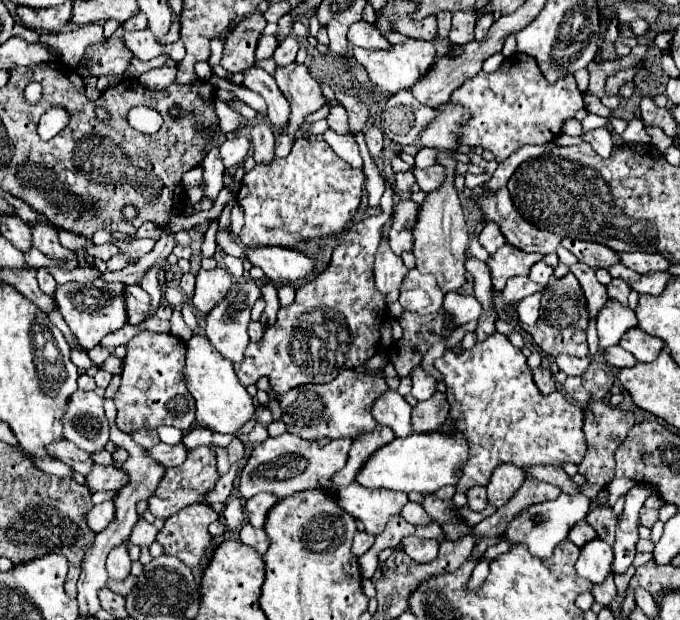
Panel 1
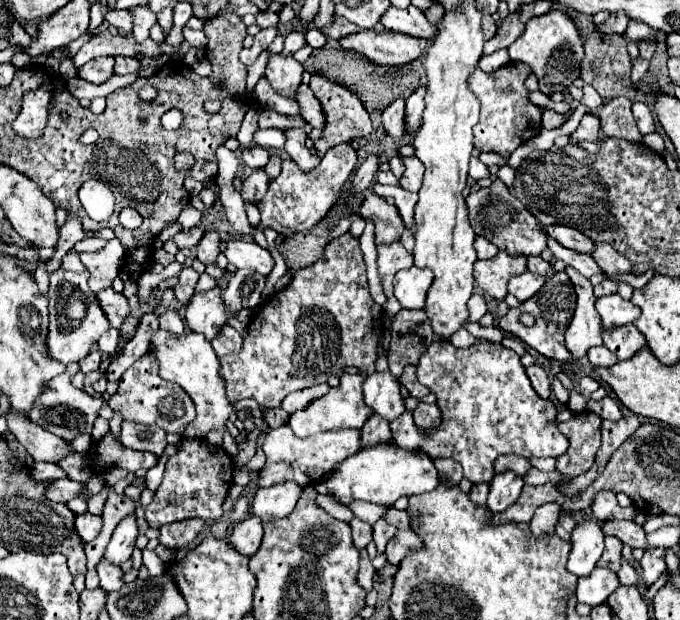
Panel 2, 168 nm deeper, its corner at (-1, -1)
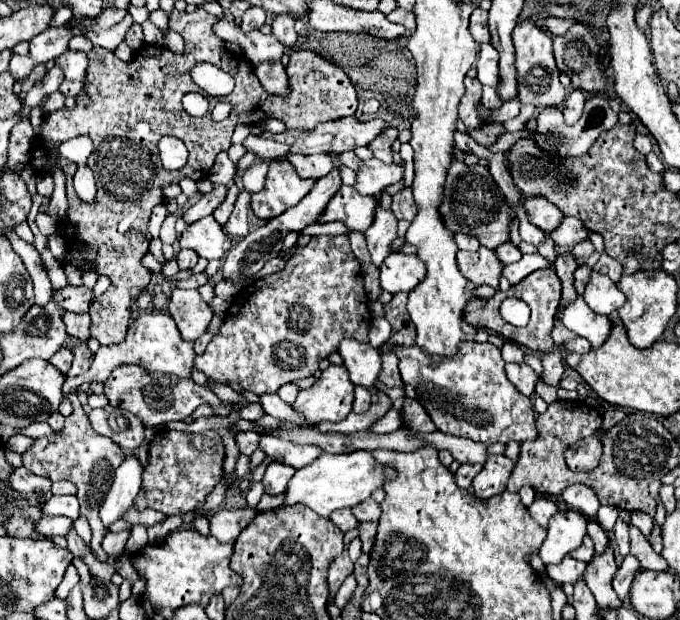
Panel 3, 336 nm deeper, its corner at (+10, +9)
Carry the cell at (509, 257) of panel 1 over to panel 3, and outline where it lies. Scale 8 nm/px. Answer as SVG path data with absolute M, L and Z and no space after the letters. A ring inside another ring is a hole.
M481 247L479 251L459 251L457 265L465 279L473 285L491 285L499 287L499 277L503 271L503 263L497 259L493 249Z

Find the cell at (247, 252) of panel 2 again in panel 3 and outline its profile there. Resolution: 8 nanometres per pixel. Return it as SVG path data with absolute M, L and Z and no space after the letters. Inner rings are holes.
M213 215L203 217L189 225L189 229L179 239L181 247L197 251L205 259L223 259L225 253L233 247L233 239L223 231Z

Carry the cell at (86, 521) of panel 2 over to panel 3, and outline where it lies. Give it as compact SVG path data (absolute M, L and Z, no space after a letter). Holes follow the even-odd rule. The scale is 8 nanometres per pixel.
M43 517L39 523L37 523L37 531L43 533L45 537L67 537L69 531L73 529L73 519L69 517Z

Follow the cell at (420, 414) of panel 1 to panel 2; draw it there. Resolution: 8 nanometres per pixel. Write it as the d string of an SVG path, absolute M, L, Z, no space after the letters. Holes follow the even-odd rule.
M418 403L418 407L414 409L412 413L414 417L414 423L420 431L430 431L430 429L436 429L440 425L440 409L436 403Z

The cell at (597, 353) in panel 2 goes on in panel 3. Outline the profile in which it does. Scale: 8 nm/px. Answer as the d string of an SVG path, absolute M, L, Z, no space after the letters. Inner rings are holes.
M577 337L577 339L573 339L573 341L567 341L567 343L565 343L565 349L567 349L567 351L575 351L575 353L589 353L589 351L591 351L591 343L589 343L587 339Z

